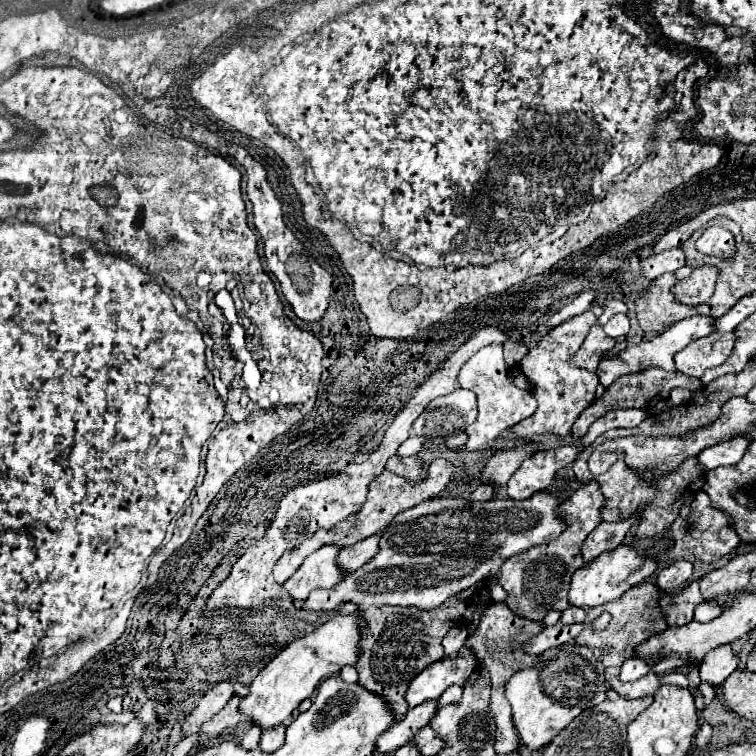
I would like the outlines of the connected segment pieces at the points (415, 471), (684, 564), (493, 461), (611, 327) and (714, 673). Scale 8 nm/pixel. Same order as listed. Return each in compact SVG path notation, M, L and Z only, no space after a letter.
M393 455L389 461L387 461L387 467L389 471L393 471L395 475L407 479L407 483L417 483L421 481L423 475L425 475L424 462L416 455L409 457L399 457L399 455Z
M681 559L681 561L673 561L671 565L667 565L665 569L661 569L657 573L657 587L661 591L673 591L681 585L685 585L691 579L693 567L689 561Z
M523 441L523 443L519 443L511 451L503 451L503 453L493 455L489 459L487 467L485 467L485 477L489 481L493 481L495 485L501 485L503 487L509 481L509 477L517 471L517 467L521 465L521 461L533 455L533 449L535 447L531 443Z
M613 315L603 329L605 329L605 333L607 333L609 337L613 337L613 339L623 337L623 335L629 333L629 317L627 317L627 315Z
M721 645L713 651L709 651L709 655L705 655L705 659L701 661L701 681L707 681L709 685L721 685L729 673L733 673L733 669L737 669L739 659L733 653L731 645Z

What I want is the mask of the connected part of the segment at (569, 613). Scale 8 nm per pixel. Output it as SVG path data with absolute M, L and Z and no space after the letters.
M569 605L569 607L563 611L563 615L561 615L561 623L565 623L565 625L569 625L569 623L583 623L585 617L587 617L587 615L585 615L585 609Z

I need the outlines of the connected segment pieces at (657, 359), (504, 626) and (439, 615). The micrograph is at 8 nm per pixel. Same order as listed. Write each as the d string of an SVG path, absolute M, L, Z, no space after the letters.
M697 315L697 317L689 317L689 319L683 319L675 325L671 325L665 333L653 337L651 341L641 341L639 345L631 345L623 351L619 351L615 357L605 357L601 359L599 367L597 367L597 375L599 375L599 383L607 389L613 381L617 381L619 377L623 375L631 375L631 373L639 373L643 369L663 369L663 371L675 371L675 363L673 363L673 355L677 351L681 351L683 347L687 347L691 341L695 339L701 339L703 335L709 335L713 331L713 323L715 319L711 317L703 317L703 315Z
M491 603L485 609L479 627L465 641L465 645L469 649L473 649L479 665L485 671L489 671L489 675L491 675L491 713L497 721L497 739L495 739L497 755L509 755L519 745L517 731L515 731L513 721L511 721L511 707L509 707L509 701L505 699L505 683L509 681L509 675L537 663L537 657L531 657L531 655L523 653L523 643L531 635L539 633L541 629L543 629L543 625L539 625L535 621L527 621L527 619L515 615L513 611L509 611L509 607L505 603Z
M481 581L473 585L469 591L463 591L461 595L455 595L453 599L445 601L441 607L433 611L421 611L417 607L369 607L363 611L357 611L369 625L369 629L363 633L365 639L361 639L361 655L355 665L359 673L359 685L367 691L373 691L375 695L381 695L385 699L395 715L395 721L401 721L401 711L407 711L405 703L405 691L409 683L431 663L443 659L443 637L445 633L459 625L469 625L475 609L483 603L491 601L487 591L487 581Z

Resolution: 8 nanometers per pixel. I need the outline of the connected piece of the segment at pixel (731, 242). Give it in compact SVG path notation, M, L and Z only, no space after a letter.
M707 227L705 233L697 239L695 247L703 255L711 255L725 261L735 259L735 237L723 227Z

